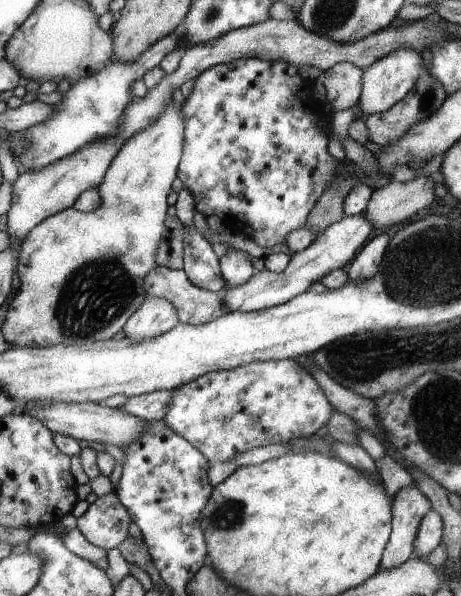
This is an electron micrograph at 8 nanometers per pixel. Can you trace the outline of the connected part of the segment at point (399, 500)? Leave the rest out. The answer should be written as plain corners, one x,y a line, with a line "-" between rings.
406,486
395,494
393,535
383,554
382,568
396,568
411,558
419,524
432,509
432,503
418,488

